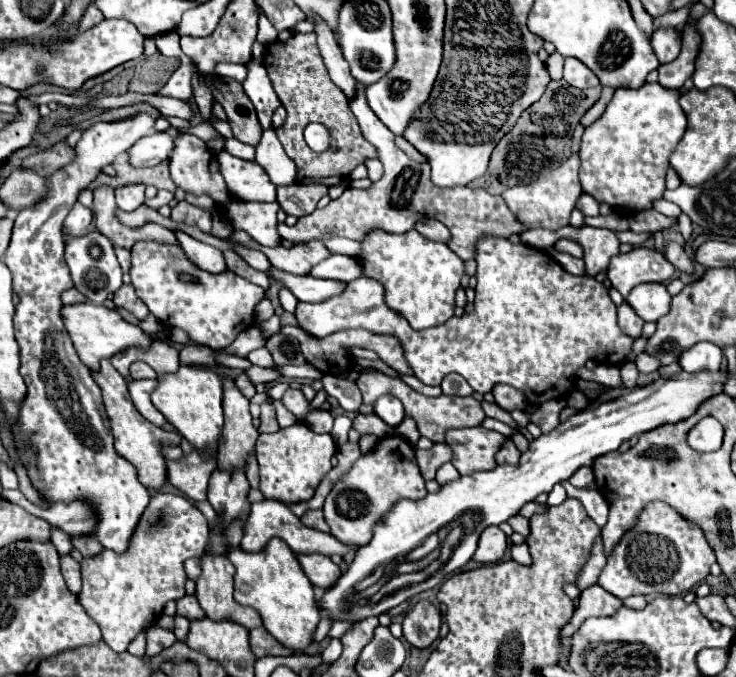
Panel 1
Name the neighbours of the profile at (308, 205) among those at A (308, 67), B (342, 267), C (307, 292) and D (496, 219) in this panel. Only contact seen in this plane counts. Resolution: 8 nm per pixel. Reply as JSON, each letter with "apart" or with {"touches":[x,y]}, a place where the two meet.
{"A":{"touches":[308,181]},"B":"apart","C":"apart","D":{"touches":[307,213]}}

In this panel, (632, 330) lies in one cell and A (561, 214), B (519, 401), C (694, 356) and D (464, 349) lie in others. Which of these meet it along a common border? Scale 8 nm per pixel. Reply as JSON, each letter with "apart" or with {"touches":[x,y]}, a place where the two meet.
{"A":"apart","B":"apart","C":"apart","D":{"touches":[621,329]}}

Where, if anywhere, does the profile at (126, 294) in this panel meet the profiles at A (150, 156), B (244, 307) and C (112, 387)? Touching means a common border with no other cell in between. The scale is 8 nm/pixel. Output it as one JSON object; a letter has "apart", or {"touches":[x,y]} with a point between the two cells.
{"A":"apart","B":{"touches":[139,298]},"C":"apart"}

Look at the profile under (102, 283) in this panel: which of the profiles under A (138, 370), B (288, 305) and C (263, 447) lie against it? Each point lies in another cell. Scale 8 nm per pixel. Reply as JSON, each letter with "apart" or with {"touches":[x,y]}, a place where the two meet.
{"A":"apart","B":"apart","C":"apart"}

